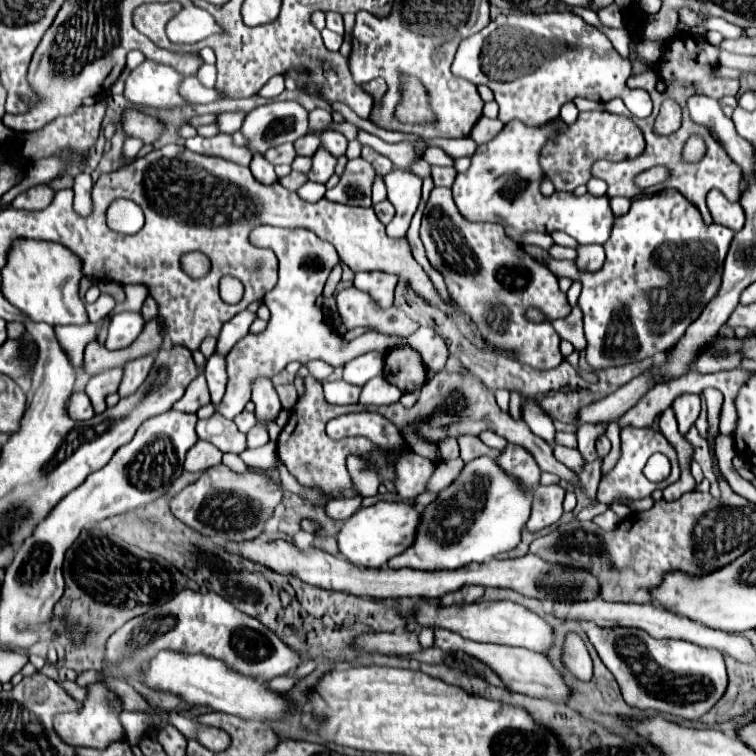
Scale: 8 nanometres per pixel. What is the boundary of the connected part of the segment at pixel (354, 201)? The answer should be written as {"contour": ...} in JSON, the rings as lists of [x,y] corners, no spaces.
{"contour":[[[364,159],[348,161],[344,175],[340,177],[340,183],[326,191],[326,197],[334,203],[354,205],[354,207],[372,207],[370,199],[370,187],[374,181],[374,167]]]}

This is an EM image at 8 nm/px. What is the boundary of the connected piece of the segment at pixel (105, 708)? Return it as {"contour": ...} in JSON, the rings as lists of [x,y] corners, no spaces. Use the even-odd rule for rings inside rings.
{"contour":[[[98,681],[86,687],[86,699],[82,701],[80,711],[58,713],[54,717],[54,729],[56,729],[56,735],[72,747],[106,749],[110,743],[124,739],[124,727],[120,723],[120,713],[122,713],[122,701],[118,699],[118,695],[110,691],[104,681]]]}

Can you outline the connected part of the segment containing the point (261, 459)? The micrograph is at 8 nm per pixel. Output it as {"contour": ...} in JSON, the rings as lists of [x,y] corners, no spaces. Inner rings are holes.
{"contour":[[[270,441],[268,445],[264,447],[256,447],[256,449],[248,449],[242,453],[242,459],[248,467],[252,469],[262,469],[262,471],[268,471],[268,469],[276,469],[274,465],[274,455],[276,455],[276,445]]]}

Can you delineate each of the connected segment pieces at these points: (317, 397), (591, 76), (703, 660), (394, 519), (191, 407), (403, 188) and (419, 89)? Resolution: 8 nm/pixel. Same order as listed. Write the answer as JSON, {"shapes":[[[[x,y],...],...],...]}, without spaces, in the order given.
{"shapes":[[[[306,377],[306,393],[302,399],[298,399],[298,403],[292,409],[292,415],[286,423],[286,427],[282,429],[280,437],[278,437],[278,455],[284,461],[284,465],[288,467],[288,471],[302,483],[308,487],[318,487],[324,493],[332,493],[336,497],[344,497],[344,495],[356,495],[352,489],[352,481],[350,479],[342,479],[342,469],[344,461],[348,457],[348,453],[362,453],[366,459],[370,459],[378,473],[388,479],[394,481],[394,455],[390,453],[382,453],[380,449],[376,449],[370,441],[365,437],[344,437],[340,441],[334,441],[326,435],[326,423],[338,415],[344,413],[352,413],[352,411],[364,411],[362,403],[356,405],[332,405],[324,399],[324,391],[322,391],[322,383],[316,381],[314,377]]],[[[566,11],[544,15],[498,15],[480,33],[460,43],[452,65],[452,73],[476,85],[488,85],[496,97],[496,103],[500,105],[498,119],[502,123],[518,119],[530,127],[540,127],[556,119],[560,115],[560,107],[572,101],[574,97],[586,97],[598,103],[606,103],[614,97],[624,99],[624,93],[630,91],[626,87],[626,79],[632,73],[632,65],[630,61],[618,55],[618,51],[612,47],[610,39],[602,31],[588,25],[582,17]]],[[[588,627],[586,635],[620,685],[624,701],[632,707],[700,719],[720,701],[728,687],[724,655],[718,649],[680,639],[654,639],[646,631],[630,627]]],[[[378,501],[370,507],[362,507],[340,527],[340,553],[354,565],[382,567],[388,563],[388,559],[414,545],[420,519],[422,513],[410,501]]],[[[198,375],[196,381],[188,385],[184,397],[174,403],[174,409],[186,411],[186,413],[196,413],[200,407],[204,407],[208,403],[210,403],[210,393],[206,387],[206,379],[204,379],[204,375]]],[[[394,169],[384,177],[384,183],[388,187],[388,199],[396,207],[394,219],[386,225],[386,235],[392,239],[402,239],[406,237],[412,215],[418,207],[422,179],[416,177],[412,171]]],[[[416,77],[402,79],[402,99],[396,107],[396,119],[402,123],[432,123],[434,113],[430,109],[430,99],[426,87]]]]}

